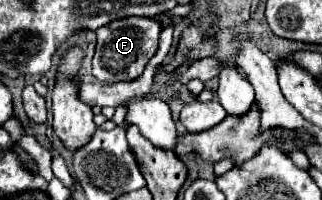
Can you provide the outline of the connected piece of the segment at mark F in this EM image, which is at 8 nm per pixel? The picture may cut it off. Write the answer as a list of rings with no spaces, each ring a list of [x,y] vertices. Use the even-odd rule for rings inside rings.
[[[129,17],[109,23],[97,31],[97,49],[93,57],[93,75],[101,83],[133,81],[141,77],[147,61],[157,51],[157,41],[161,33],[161,23],[149,17]]]

